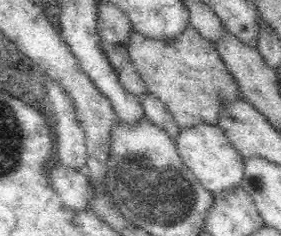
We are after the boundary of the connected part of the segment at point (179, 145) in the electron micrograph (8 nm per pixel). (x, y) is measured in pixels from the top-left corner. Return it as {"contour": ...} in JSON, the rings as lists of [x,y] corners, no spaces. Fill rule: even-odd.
{"contour":[[[194,125],[190,129],[180,129],[180,135],[176,137],[176,149],[180,153],[180,159],[184,165],[202,181],[202,185],[212,193],[222,193],[222,191],[234,191],[242,185],[246,161],[238,155],[234,149],[232,141],[228,139],[226,131],[220,125]]]}

